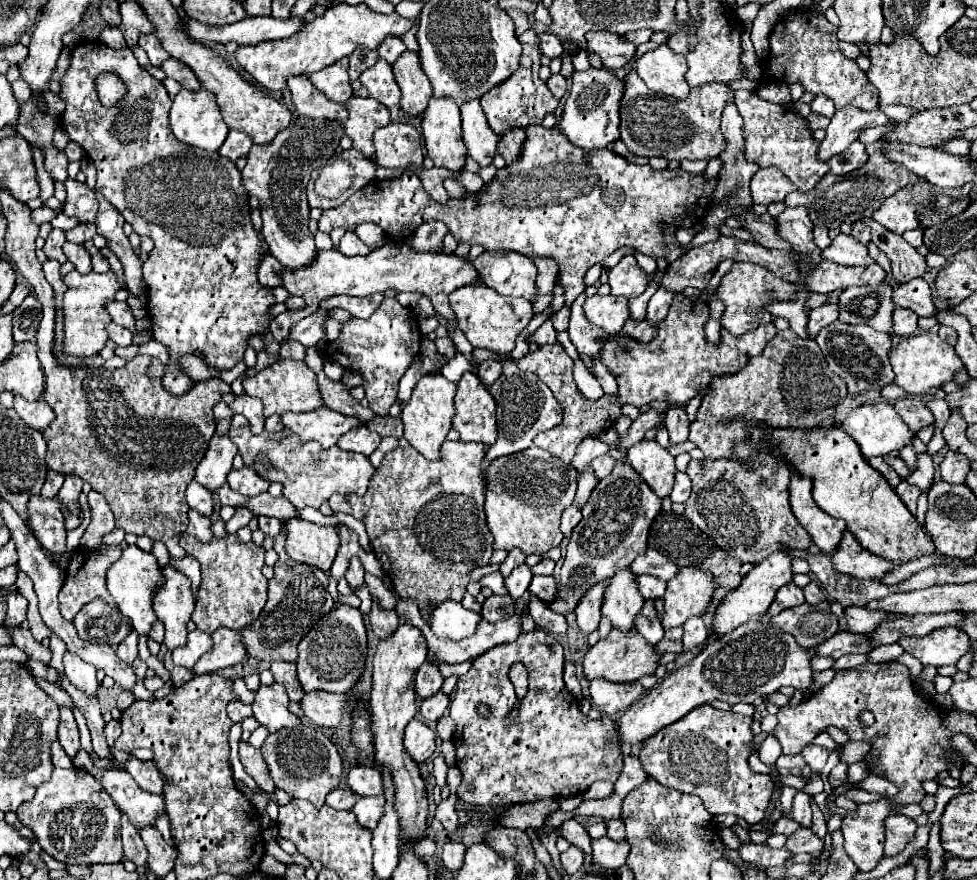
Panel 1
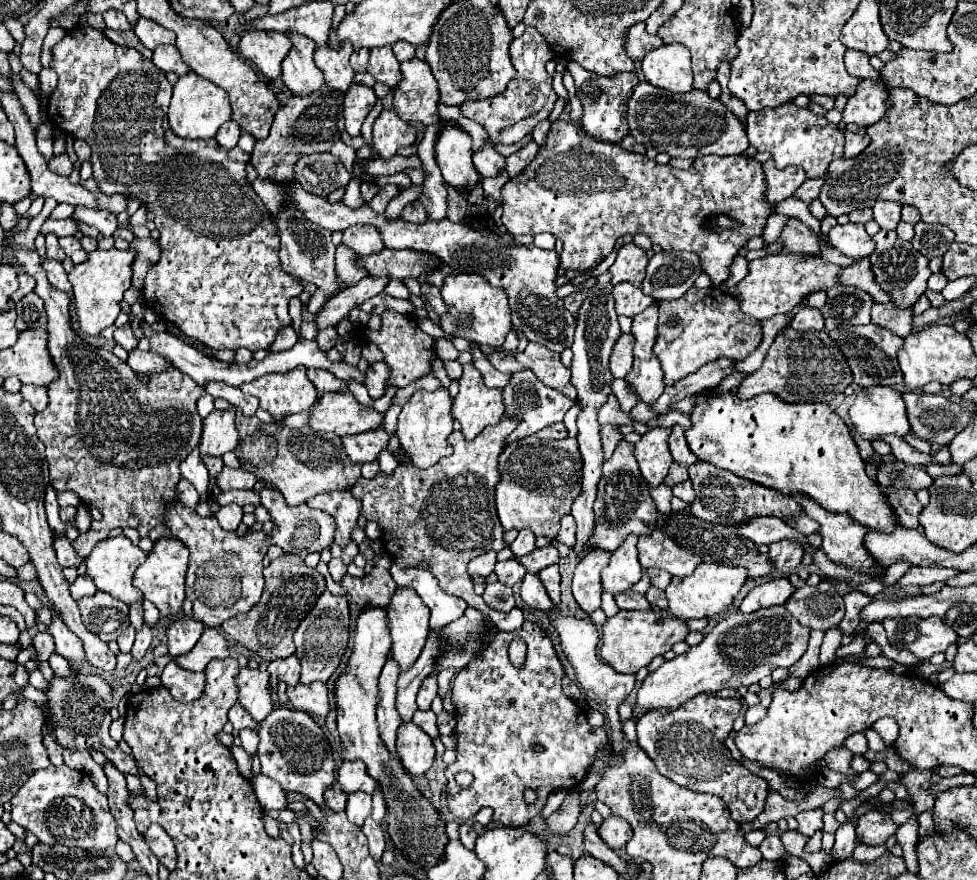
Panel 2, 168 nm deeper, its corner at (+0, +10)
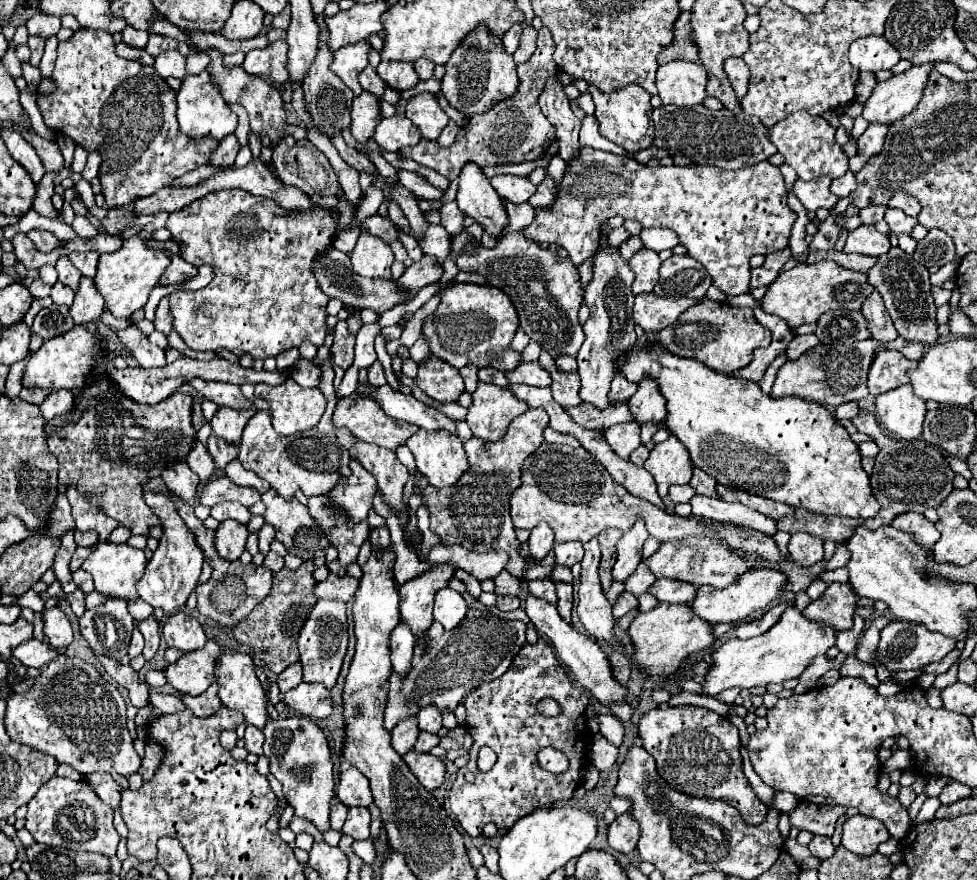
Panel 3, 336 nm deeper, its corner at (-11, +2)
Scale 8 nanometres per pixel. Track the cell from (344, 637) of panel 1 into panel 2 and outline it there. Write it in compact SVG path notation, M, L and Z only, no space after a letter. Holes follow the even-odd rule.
M325 592L317 600L317 606L309 612L309 616L299 624L299 628L295 630L293 642L297 646L295 656L301 662L301 682L303 684L311 684L317 680L327 682L331 674L337 670L347 650L347 642L349 642L349 618L351 618L351 610L349 610L347 598Z

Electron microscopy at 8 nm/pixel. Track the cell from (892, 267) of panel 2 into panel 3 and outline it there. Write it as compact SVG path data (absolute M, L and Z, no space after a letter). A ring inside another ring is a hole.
M890 248L884 256L878 258L878 264L868 272L868 280L882 294L886 310L898 330L898 334L910 342L920 342L932 346L938 342L938 322L936 322L936 304L930 294L930 272L920 266L912 254L902 252L900 248Z

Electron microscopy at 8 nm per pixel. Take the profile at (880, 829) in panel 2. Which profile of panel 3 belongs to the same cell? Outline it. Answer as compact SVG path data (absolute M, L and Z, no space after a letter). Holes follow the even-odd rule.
M852 816L842 826L842 846L860 856L874 854L880 842L888 840L888 830L882 822L864 816Z

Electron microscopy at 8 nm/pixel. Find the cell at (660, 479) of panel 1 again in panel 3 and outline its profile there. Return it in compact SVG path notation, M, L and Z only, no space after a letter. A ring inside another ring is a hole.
M674 436L656 444L644 462L644 468L654 476L658 494L664 498L672 484L688 484L692 478L692 462L688 450Z

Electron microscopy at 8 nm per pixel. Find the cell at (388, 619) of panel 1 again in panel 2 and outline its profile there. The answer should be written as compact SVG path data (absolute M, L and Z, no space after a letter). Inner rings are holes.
M377 564L369 574L363 578L345 576L341 586L349 592L349 596L361 606L379 606L385 608L391 602L391 596L397 590L395 580L389 574L389 568Z

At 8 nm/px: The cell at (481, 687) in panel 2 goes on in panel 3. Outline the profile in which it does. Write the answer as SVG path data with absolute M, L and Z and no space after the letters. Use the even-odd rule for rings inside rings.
M542 638L538 644L526 644L524 650L520 650L504 678L478 686L478 690L468 694L464 702L466 730L474 744L470 748L470 762L458 770L458 778L448 794L450 808L468 836L480 836L488 822L494 822L502 830L510 830L524 814L572 798L574 790L582 784L580 768L588 762L588 748L592 742L586 720L582 720L588 704L590 698L570 682L554 656L552 646ZM542 698L556 700L562 712L554 718L542 716L536 708ZM482 746L490 746L498 754L496 764L488 772L480 772L476 766L478 750ZM546 746L568 756L570 768L564 774L546 772L538 764L536 754ZM466 772L474 772L474 782L466 782Z

